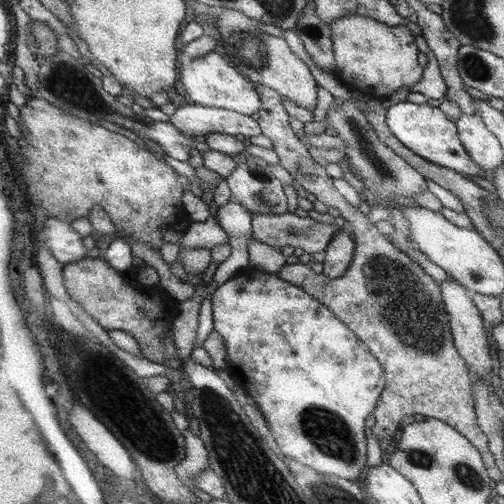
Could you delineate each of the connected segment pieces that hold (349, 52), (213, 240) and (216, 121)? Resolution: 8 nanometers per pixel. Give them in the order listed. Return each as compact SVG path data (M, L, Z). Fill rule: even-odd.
M360 16L334 19L331 28L336 76L346 85L372 99L390 97L399 88L418 84L422 68L418 66L418 48L407 25L388 26Z
M212 216L204 222L191 222L178 238L180 246L188 250L198 250L202 247L212 250L216 245L222 245L222 243L230 245L227 231L220 227Z
M194 103L181 106L169 120L181 133L201 139L210 133L229 134L244 138L260 134L258 121L231 110Z

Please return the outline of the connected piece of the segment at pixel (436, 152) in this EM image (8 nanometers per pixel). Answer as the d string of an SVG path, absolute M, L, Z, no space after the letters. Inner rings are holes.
M405 100L391 105L387 110L387 125L392 134L395 134L395 137L399 138L399 141L408 149L428 159L428 162L448 167L469 178L480 176L492 181L492 172L488 174L478 163L472 161L468 150L458 138L459 130L456 130L456 124L450 122L448 116L440 112L438 107L432 108L428 103L416 104Z

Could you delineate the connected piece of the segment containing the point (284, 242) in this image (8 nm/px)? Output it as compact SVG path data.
M293 211L282 215L250 214L253 238L275 249L300 247L306 252L306 258L326 250L340 228L340 225L320 223L310 216L300 217Z

